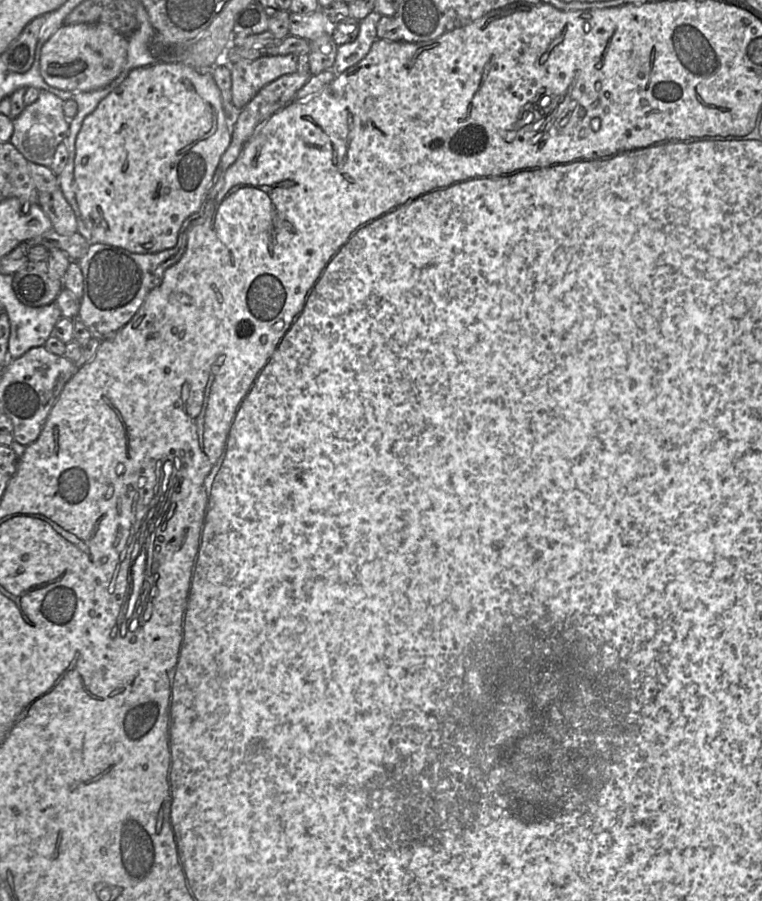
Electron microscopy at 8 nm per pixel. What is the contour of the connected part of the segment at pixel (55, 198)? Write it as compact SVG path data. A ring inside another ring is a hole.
M58 186L53 191L39 192L38 204L49 217L53 229L61 235L77 232L77 220L70 204Z

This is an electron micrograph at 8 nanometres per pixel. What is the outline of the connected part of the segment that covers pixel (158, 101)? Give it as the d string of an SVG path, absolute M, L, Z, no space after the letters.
M154 63L131 70L125 80L85 117L75 141L73 190L83 222L91 233L93 244L107 244L136 254L151 254L176 246L183 222L198 212L205 200L205 193L212 182L220 159L232 141L233 129L224 113L220 90L209 71L198 70L184 63Z

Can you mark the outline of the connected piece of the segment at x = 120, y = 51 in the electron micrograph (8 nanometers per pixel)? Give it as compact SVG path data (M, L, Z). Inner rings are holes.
M63 24L42 47L40 74L48 85L64 91L96 90L118 77L126 62L127 50L128 38L108 24Z

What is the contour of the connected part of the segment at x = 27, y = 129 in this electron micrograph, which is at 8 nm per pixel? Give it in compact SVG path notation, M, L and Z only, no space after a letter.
M40 90L35 102L25 106L24 110L13 119L14 131L10 142L30 162L49 167L57 146L67 137L70 121L63 111L64 101L53 93Z

